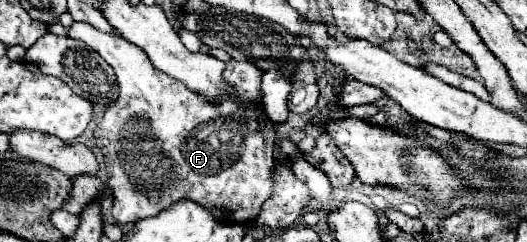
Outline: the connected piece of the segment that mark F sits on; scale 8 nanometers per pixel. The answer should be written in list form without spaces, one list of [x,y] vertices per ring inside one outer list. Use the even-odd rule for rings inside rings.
[[[73,23],[69,27],[69,37],[85,41],[95,49],[113,69],[119,81],[119,99],[115,105],[107,107],[103,119],[95,127],[95,143],[105,157],[109,169],[109,185],[113,187],[113,217],[119,225],[137,223],[139,219],[153,217],[167,209],[171,203],[189,197],[209,209],[215,217],[229,223],[253,221],[263,201],[273,189],[273,147],[275,129],[259,129],[255,125],[255,113],[247,113],[235,97],[223,101],[207,101],[199,93],[189,91],[181,81],[175,81],[167,73],[155,69],[145,53],[127,43],[121,35],[103,33],[89,23]],[[137,121],[147,121],[147,131],[137,131]]]

